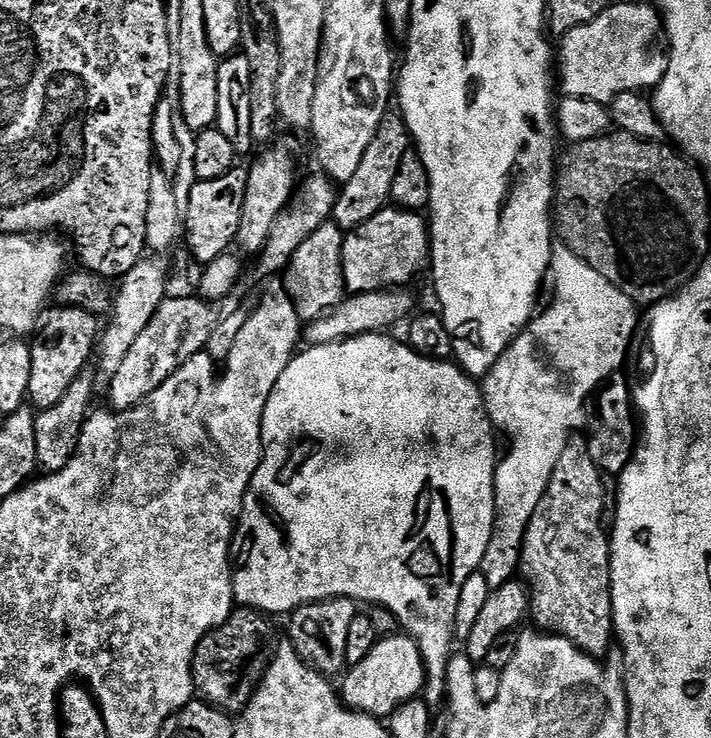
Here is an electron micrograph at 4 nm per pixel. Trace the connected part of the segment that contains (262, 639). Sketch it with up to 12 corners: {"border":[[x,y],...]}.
{"border":[[240,606],[202,638],[192,686],[239,714],[278,647],[265,613]]}

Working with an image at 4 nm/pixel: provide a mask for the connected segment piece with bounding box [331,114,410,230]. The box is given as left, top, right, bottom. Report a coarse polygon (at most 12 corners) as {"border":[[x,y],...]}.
{"border":[[385,114],[331,217],[345,230],[389,207],[410,137]]}

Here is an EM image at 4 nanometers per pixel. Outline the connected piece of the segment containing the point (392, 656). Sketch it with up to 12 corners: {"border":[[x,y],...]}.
{"border":[[407,634],[377,639],[347,669],[342,699],[388,718],[425,691]]}

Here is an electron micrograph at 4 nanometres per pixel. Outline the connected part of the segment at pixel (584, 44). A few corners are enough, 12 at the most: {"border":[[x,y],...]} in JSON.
{"border":[[611,3],[566,32],[559,89],[611,103],[655,89],[659,11]]}

